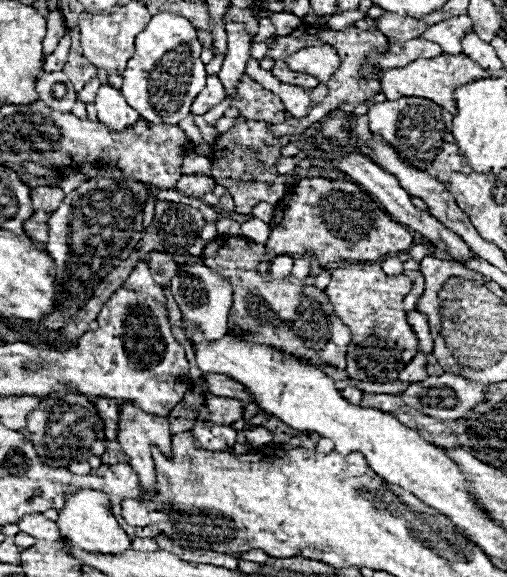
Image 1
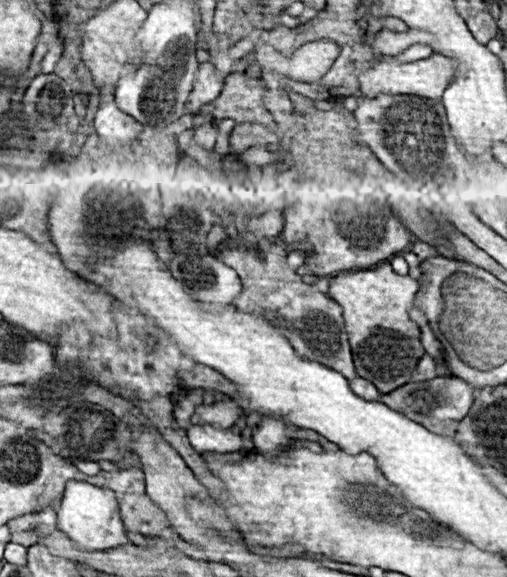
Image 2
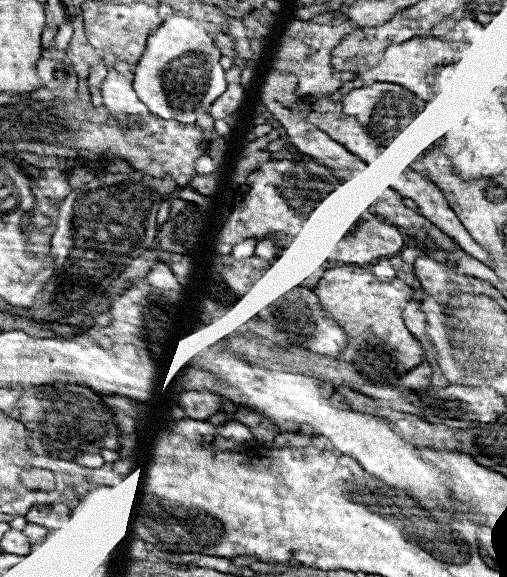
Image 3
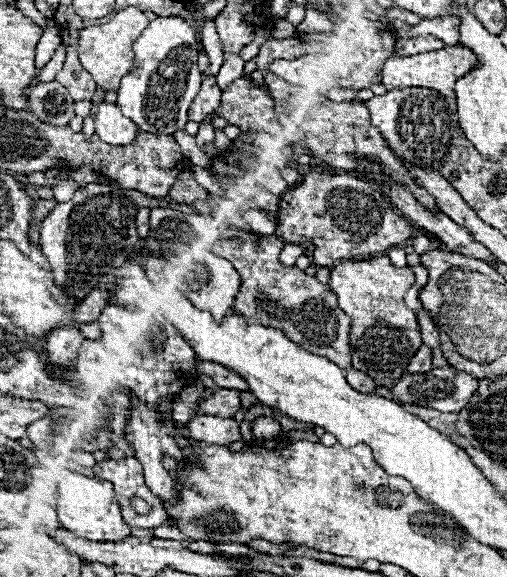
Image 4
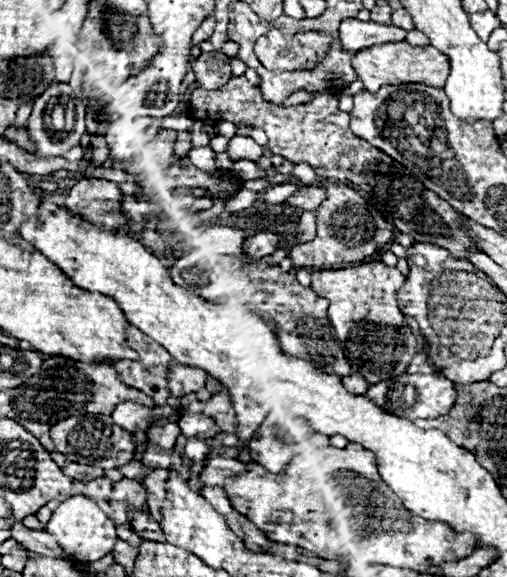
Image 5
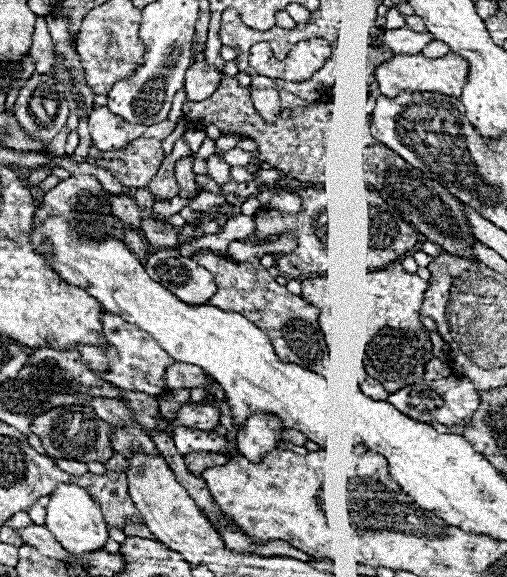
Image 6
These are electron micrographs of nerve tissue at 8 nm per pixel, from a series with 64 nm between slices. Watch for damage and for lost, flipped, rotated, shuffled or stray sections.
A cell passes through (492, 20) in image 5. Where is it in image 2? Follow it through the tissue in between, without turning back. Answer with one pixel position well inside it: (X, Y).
(484, 28)

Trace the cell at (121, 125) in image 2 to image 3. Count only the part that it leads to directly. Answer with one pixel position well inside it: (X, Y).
(118, 95)

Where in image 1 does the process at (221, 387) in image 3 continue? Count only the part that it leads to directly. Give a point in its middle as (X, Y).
(222, 386)

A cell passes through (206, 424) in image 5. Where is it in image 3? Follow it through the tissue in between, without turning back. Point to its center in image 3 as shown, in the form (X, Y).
(197, 404)

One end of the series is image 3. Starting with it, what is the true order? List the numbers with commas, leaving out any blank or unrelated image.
3, 1, 4, 2, 6, 5

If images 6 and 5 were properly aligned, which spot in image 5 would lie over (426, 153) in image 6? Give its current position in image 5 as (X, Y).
(406, 147)

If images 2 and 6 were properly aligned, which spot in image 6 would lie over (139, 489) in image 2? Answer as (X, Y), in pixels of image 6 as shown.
(122, 490)

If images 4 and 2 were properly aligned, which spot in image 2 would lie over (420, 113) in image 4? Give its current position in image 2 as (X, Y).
(408, 121)

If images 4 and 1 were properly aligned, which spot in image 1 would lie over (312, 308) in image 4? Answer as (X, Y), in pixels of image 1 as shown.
(307, 316)

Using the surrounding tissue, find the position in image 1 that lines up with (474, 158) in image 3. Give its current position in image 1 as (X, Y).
(482, 156)

